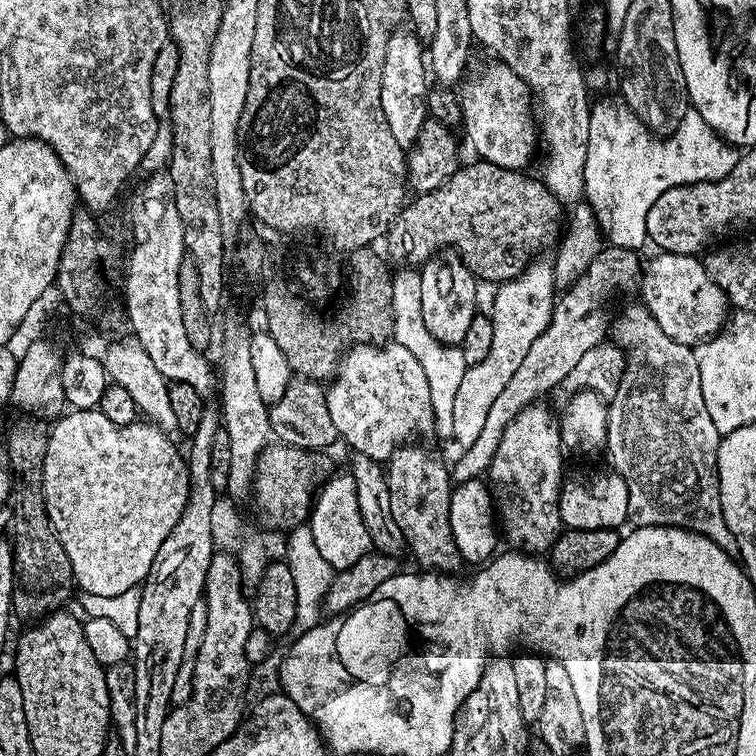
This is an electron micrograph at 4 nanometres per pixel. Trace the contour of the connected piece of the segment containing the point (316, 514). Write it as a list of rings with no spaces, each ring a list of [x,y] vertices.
[[[344,470],[341,476],[325,482],[320,497],[315,497],[306,526],[312,532],[314,546],[318,546],[318,554],[326,558],[333,570],[353,566],[373,551],[370,534],[366,534],[366,522],[362,522],[362,510],[358,510],[358,494],[351,471]]]

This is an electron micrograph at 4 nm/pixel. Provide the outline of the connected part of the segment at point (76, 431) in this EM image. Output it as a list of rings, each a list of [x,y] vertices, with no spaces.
[[[72,410],[61,415],[56,423],[60,424],[54,425],[48,432],[49,442],[46,446],[44,469],[42,470],[42,490],[46,510],[52,517],[52,529],[56,531],[62,546],[66,549],[66,558],[70,558],[75,587],[77,589],[80,587],[79,591],[84,594],[119,594],[130,590],[133,586],[143,585],[144,579],[148,577],[148,568],[154,566],[156,552],[162,546],[164,537],[170,534],[174,522],[178,522],[178,518],[182,518],[182,510],[188,501],[190,477],[185,457],[181,452],[179,454],[176,449],[172,448],[173,437],[151,422],[137,422],[119,428],[114,426],[114,422],[110,422],[110,418],[106,418],[106,414],[102,414],[98,410]]]

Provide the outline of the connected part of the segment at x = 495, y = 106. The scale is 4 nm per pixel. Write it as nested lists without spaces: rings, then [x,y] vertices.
[[[491,62],[472,76],[468,85],[463,85],[462,103],[464,118],[462,132],[468,135],[472,148],[481,161],[497,164],[500,168],[523,169],[532,156],[532,144],[524,140],[524,128],[533,127],[534,116],[530,111],[530,89],[510,66]]]

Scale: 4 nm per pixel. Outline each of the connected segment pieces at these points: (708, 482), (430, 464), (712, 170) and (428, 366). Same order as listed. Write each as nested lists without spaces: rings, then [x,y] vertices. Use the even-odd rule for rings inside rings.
[[[642,304],[628,307],[615,318],[610,334],[623,351],[623,375],[627,377],[626,384],[632,387],[629,396],[619,394],[608,404],[610,431],[606,445],[606,452],[612,455],[611,467],[626,482],[628,520],[638,528],[685,528],[710,538],[719,548],[731,553],[737,542],[732,528],[726,526],[718,478],[718,446],[722,434],[714,426],[710,410],[706,410],[706,398],[702,398],[702,378],[698,378],[695,351],[664,334]]]
[[[400,446],[397,447],[396,451],[393,452],[392,457],[386,461],[386,475],[388,477],[388,485],[390,486],[390,514],[394,514],[394,522],[398,522],[398,530],[402,530],[404,535],[404,542],[407,548],[407,551],[410,553],[412,551],[412,556],[417,560],[419,567],[424,570],[435,570],[440,574],[452,574],[455,573],[455,568],[462,564],[462,559],[459,554],[459,550],[456,549],[454,538],[451,534],[451,524],[450,518],[450,498],[453,489],[453,480],[450,477],[449,469],[444,468],[444,464],[436,456],[431,456],[424,448],[408,448],[409,446]]]
[[[615,99],[600,100],[597,104],[595,101],[590,107],[590,138],[584,163],[583,199],[592,207],[600,231],[609,245],[640,250],[648,240],[646,214],[650,214],[650,206],[658,202],[663,192],[674,186],[726,178],[726,174],[730,174],[730,170],[734,170],[734,166],[740,161],[741,153],[733,145],[726,143],[713,128],[706,126],[702,114],[694,110],[689,110],[684,115],[672,135],[657,138],[632,113],[624,99]]]
[[[419,271],[396,272],[392,277],[392,289],[394,290],[392,334],[395,343],[406,346],[406,350],[410,350],[414,358],[418,358],[418,363],[422,366],[422,374],[426,374],[426,383],[430,386],[435,435],[451,437],[454,430],[454,397],[458,394],[458,386],[469,364],[462,358],[462,350],[459,346],[437,344],[426,330],[426,322],[422,322],[422,286]]]

